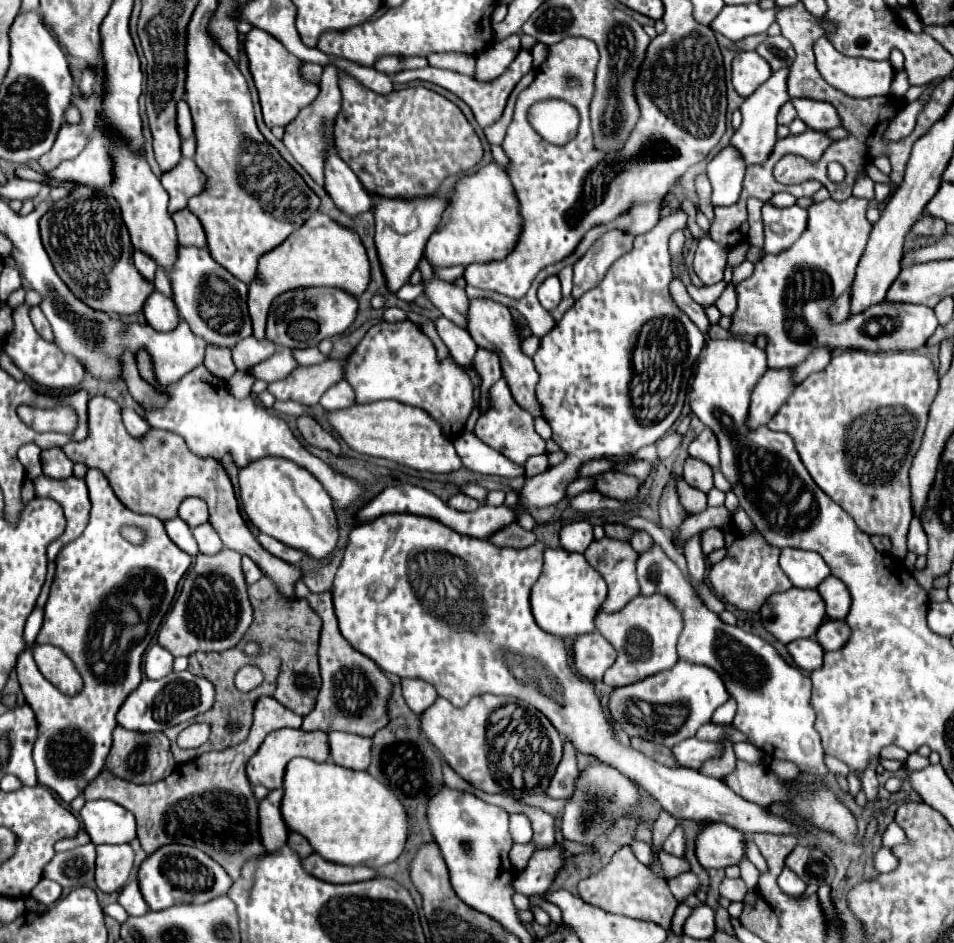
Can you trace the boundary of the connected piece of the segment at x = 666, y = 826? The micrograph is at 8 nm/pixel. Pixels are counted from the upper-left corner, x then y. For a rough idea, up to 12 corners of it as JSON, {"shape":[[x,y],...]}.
{"shape":[[666,810],[652,826],[654,844],[662,844],[676,828],[676,818]]}

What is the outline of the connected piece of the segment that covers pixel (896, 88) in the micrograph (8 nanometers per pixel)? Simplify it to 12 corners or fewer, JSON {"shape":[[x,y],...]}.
{"shape":[[904,69],[896,73],[889,95],[904,96],[910,88]]}

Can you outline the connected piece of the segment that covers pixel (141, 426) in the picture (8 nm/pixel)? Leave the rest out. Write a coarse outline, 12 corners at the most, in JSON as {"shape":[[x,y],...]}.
{"shape":[[128,406],[122,408],[126,430],[140,438],[148,424]]}

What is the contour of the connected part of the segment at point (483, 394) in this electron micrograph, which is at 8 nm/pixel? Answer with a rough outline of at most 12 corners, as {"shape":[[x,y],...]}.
{"shape":[[478,350],[474,366],[482,378],[480,410],[488,402],[488,390],[502,378],[500,358],[490,350]]}

